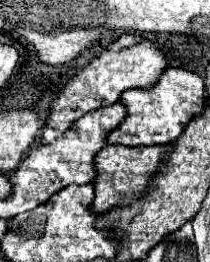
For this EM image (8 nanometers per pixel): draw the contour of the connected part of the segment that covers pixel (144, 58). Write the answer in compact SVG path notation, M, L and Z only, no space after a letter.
M120 35L100 57L96 57L84 71L74 75L68 85L58 93L58 99L52 105L48 125L44 129L42 141L48 143L62 135L72 121L80 119L88 111L112 105L128 89L150 89L158 83L160 73L168 69L168 57L152 41L136 35Z

